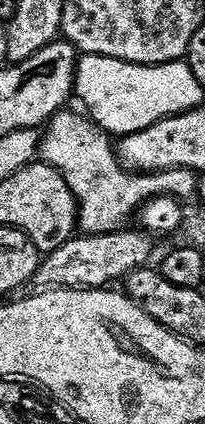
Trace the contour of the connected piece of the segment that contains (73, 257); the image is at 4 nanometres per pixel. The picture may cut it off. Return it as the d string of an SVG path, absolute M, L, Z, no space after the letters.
M121 227L111 233L90 233L70 238L62 247L41 260L40 270L32 277L31 288L46 289L102 289L111 281L123 282L134 271L147 266L152 257L153 234L139 228Z

